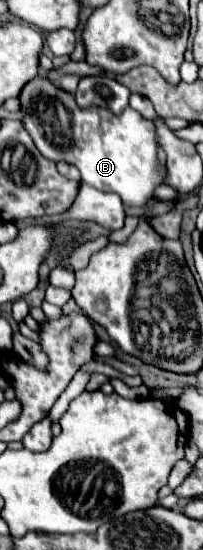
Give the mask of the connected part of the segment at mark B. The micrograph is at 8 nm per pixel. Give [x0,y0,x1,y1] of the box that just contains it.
[19,77,167,207]

